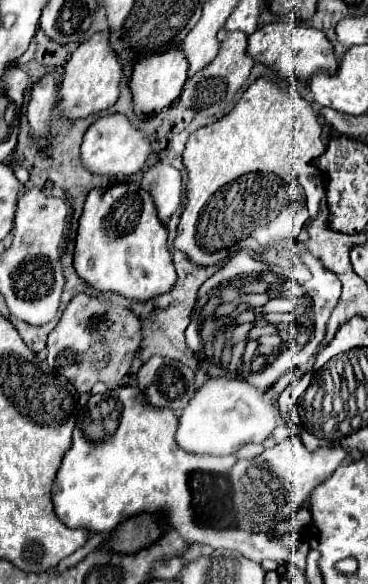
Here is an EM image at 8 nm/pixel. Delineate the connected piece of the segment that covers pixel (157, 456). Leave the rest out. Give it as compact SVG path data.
M121 387L115 395L115 389L105 395L93 395L87 401L85 417L73 431L73 443L71 449L63 455L61 469L57 473L55 485L53 485L53 505L57 517L67 527L83 527L95 533L109 533L125 519L139 515L139 513L155 513L157 509L163 509L171 515L171 523L187 523L187 529L183 529L181 537L189 543L211 543L213 549L235 549L241 555L263 561L263 559L275 559L279 565L289 563L291 549L283 545L281 541L271 541L265 533L247 533L243 529L231 529L231 531L213 531L209 527L201 527L193 519L191 511L191 493L187 487L187 475L193 471L213 471L213 473L227 473L237 457L213 457L213 455L197 455L183 451L175 441L177 431L177 417L169 409L149 409L145 403L145 395L137 387Z

